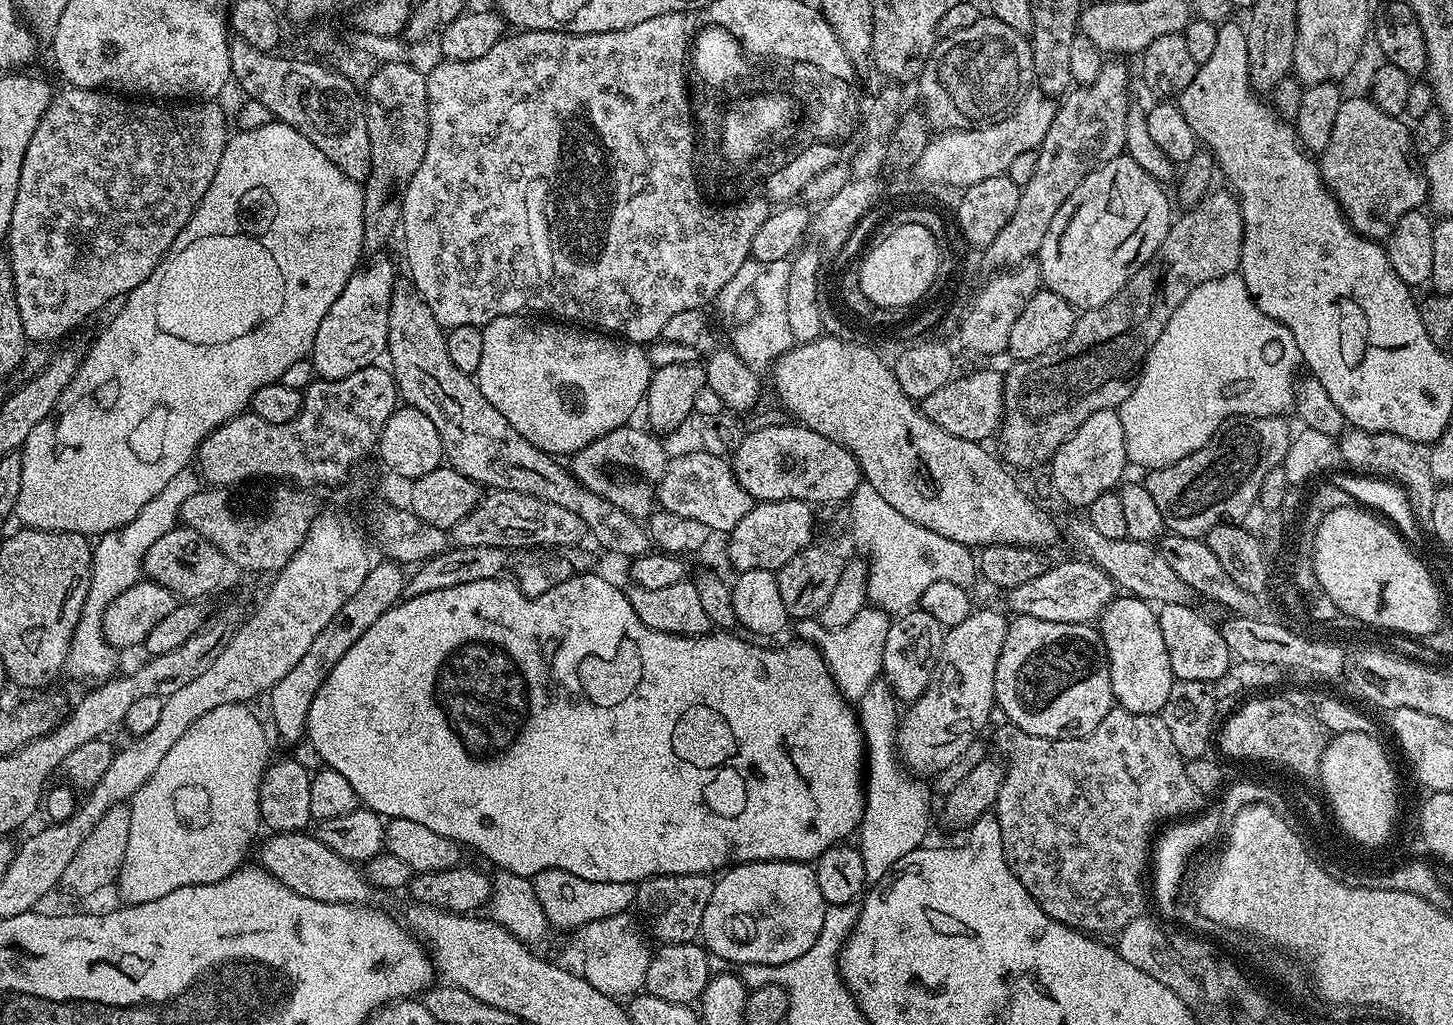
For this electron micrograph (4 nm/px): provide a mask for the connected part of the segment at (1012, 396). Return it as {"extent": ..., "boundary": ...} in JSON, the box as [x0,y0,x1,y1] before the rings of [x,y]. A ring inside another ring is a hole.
{"extent":[998,191,1244,469],"boundary":[[[1209,191],[1204,199],[1197,202],[1197,204],[1191,205],[1185,211],[1188,212],[1185,216],[1177,215],[1172,221],[1166,238],[1162,238],[1162,246],[1158,246],[1158,250],[1152,258],[1147,260],[1145,264],[1140,265],[1138,271],[1130,278],[1130,282],[1126,282],[1126,286],[1122,286],[1122,290],[1118,290],[1118,294],[1114,294],[1114,298],[1110,298],[1110,302],[1106,302],[1106,306],[1098,306],[1097,308],[1081,311],[1076,317],[1074,330],[1070,330],[1070,334],[1057,348],[1038,354],[1038,358],[1016,360],[1013,363],[1013,368],[1009,372],[1005,371],[1003,373],[1004,423],[1000,425],[998,433],[998,441],[1000,440],[998,452],[1005,465],[1011,466],[1013,469],[1036,468],[1039,464],[1047,465],[1051,461],[1053,454],[1062,446],[1062,442],[1066,442],[1066,438],[1070,438],[1070,434],[1074,434],[1074,430],[1078,430],[1078,426],[1082,426],[1082,422],[1086,422],[1086,418],[1090,418],[1090,414],[1094,414],[1103,408],[1119,409],[1120,405],[1126,402],[1126,398],[1130,398],[1132,389],[1143,369],[1144,361],[1148,358],[1148,351],[1154,346],[1154,342],[1158,342],[1162,330],[1166,330],[1166,322],[1170,322],[1174,310],[1178,310],[1178,306],[1182,306],[1182,302],[1186,302],[1186,298],[1190,298],[1190,294],[1198,286],[1202,286],[1202,282],[1210,282],[1214,278],[1233,275],[1239,269],[1240,259],[1242,258],[1242,238],[1244,237],[1240,202],[1231,191],[1216,191]]]}

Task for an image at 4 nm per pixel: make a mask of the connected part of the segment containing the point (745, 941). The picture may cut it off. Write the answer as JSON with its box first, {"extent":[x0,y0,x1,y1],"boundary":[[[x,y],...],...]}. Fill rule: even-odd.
{"extent":[700,860,828,966],"boundary":[[[755,860],[749,864],[737,864],[729,867],[716,880],[714,894],[710,894],[710,902],[706,905],[706,914],[702,914],[700,936],[705,949],[715,959],[717,956],[720,960],[736,964],[732,966],[794,962],[794,958],[802,958],[802,954],[806,954],[806,950],[818,942],[828,905],[822,898],[822,890],[818,890],[816,869],[811,863]]]}

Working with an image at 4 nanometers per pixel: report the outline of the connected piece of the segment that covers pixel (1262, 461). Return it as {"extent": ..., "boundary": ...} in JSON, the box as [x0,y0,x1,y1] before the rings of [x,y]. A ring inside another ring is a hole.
{"extent":[1146,416,1294,538],"boundary":[[[1229,416],[1221,422],[1210,442],[1202,446],[1202,450],[1186,454],[1182,462],[1149,471],[1146,483],[1150,498],[1154,498],[1154,503],[1162,514],[1165,529],[1186,538],[1204,538],[1210,530],[1214,530],[1214,526],[1243,521],[1243,516],[1252,507],[1257,507],[1266,474],[1281,467],[1290,450],[1294,432],[1293,429],[1288,429],[1286,421],[1284,416]]]}

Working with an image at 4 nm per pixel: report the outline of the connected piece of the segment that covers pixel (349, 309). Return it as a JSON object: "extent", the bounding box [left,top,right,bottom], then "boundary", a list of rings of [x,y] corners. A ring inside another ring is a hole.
{"extent":[310,258,398,380],"boundary":[[[372,258],[346,282],[342,294],[334,298],[334,306],[326,310],[326,318],[314,334],[314,346],[310,357],[316,367],[316,375],[329,380],[341,380],[346,374],[354,374],[363,368],[373,367],[379,356],[385,355],[388,346],[390,298],[398,279],[396,268],[384,258]]]}

